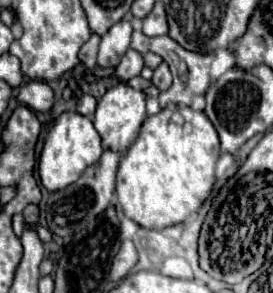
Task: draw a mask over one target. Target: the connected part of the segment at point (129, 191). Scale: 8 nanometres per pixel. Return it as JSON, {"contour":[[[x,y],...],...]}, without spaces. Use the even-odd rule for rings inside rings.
{"contour":[[[162,109],[158,115],[146,117],[140,127],[138,139],[128,149],[118,167],[116,177],[116,197],[124,215],[144,229],[164,229],[182,223],[188,215],[196,213],[204,199],[210,195],[214,185],[214,165],[220,155],[218,135],[202,111],[194,111],[194,121],[176,125],[172,121],[172,109]]]}

